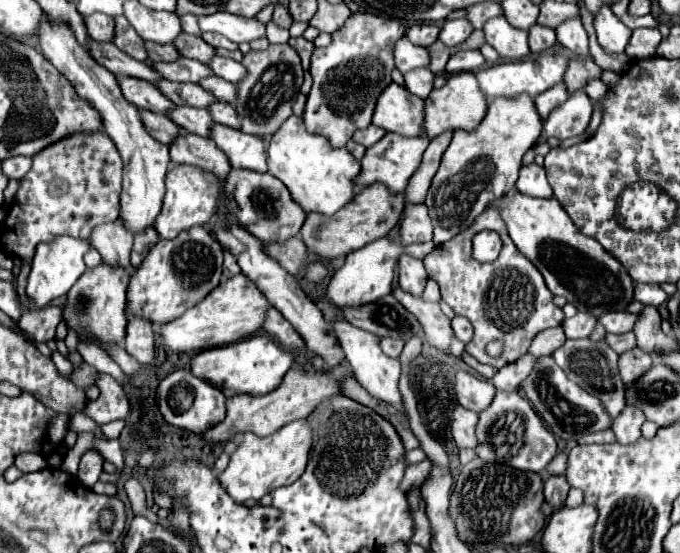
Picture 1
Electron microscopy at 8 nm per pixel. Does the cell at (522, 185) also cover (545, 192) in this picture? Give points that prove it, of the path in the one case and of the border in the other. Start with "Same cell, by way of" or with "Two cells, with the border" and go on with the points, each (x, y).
Same cell, by way of (534, 187)

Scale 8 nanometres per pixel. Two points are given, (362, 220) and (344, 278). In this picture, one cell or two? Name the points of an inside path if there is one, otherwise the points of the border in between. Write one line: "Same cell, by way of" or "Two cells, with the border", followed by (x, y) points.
Two cells, with the border (342, 260), (353, 251), (357, 251), (357, 249), (366, 247), (374, 240), (387, 236)

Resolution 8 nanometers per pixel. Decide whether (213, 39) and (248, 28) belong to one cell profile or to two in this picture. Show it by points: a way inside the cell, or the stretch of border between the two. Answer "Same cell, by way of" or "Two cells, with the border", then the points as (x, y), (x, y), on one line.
Two cells, with the border (202, 32), (215, 32), (224, 35), (233, 43), (237, 43), (238, 46)

